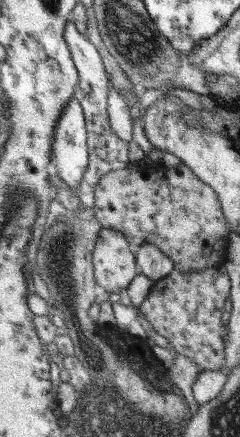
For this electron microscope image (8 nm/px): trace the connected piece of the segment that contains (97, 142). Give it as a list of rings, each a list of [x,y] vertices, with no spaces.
[[[74,20],[68,22],[66,36],[80,76],[80,101],[87,120],[88,146],[91,154],[91,164],[83,176],[82,184],[79,186],[79,197],[83,206],[94,209],[96,185],[101,182],[101,178],[105,174],[112,172],[114,168],[123,169],[130,164],[130,156],[128,156],[130,150],[128,150],[128,142],[118,138],[116,132],[110,126],[110,116],[108,116],[108,94],[110,94],[108,84],[110,84],[110,80],[103,56],[87,36],[77,30]]]

